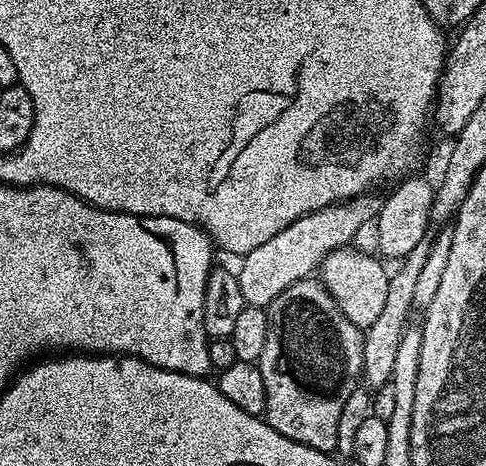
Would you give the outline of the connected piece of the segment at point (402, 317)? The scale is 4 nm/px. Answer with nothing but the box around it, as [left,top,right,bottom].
[362,236,432,391]

